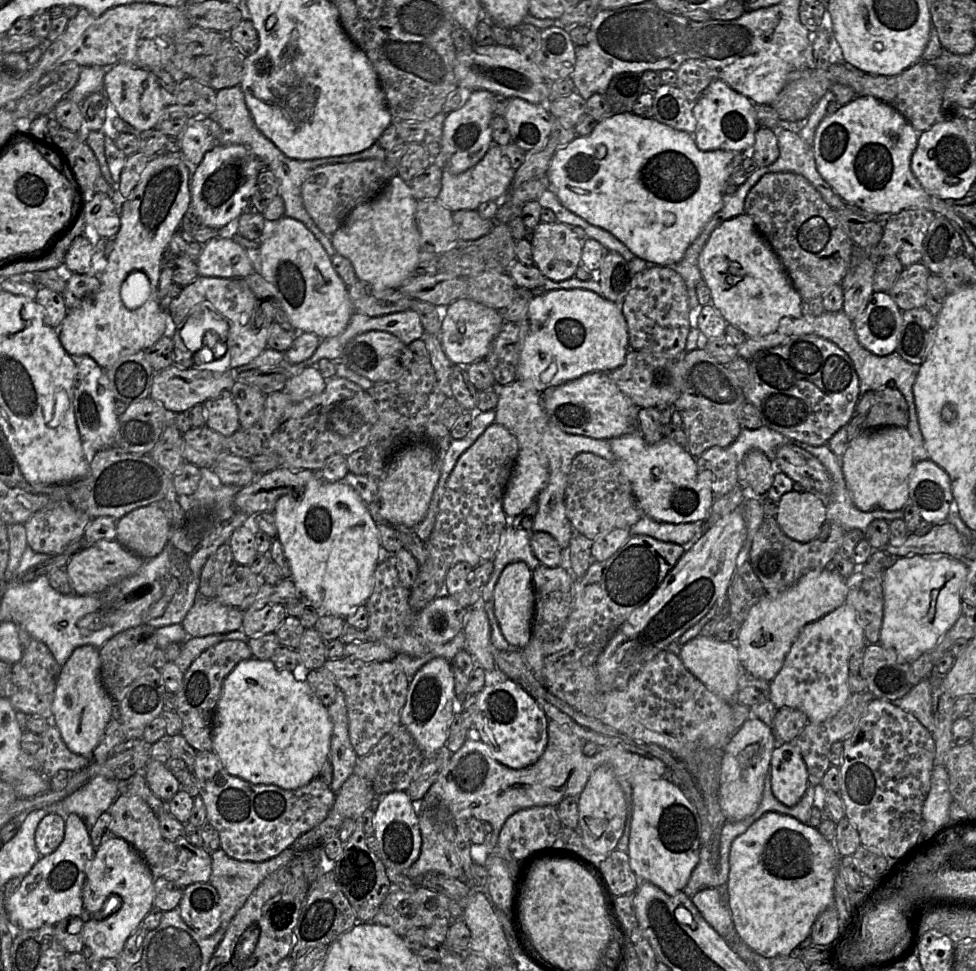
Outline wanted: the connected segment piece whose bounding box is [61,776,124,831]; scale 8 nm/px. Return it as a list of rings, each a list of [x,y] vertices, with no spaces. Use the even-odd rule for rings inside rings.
[[[96,776],[90,779],[83,787],[64,798],[61,801],[62,807],[67,814],[78,815],[90,831],[99,816],[103,812],[109,811],[109,808],[119,796],[119,781],[124,780],[114,780],[104,776]]]

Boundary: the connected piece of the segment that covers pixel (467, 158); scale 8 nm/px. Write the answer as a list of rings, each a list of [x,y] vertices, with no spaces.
[[[474,90],[466,103],[446,115],[441,150],[444,163],[453,174],[460,174],[476,165],[493,143],[491,121],[494,116],[494,94],[487,90]]]

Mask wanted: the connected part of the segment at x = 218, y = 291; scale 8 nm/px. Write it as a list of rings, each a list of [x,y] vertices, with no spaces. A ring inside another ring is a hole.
[[[198,276],[186,285],[180,295],[168,305],[168,313],[171,315],[178,331],[183,328],[190,316],[191,309],[203,301],[212,303],[217,312],[228,322],[227,338],[225,342],[221,341],[227,349],[220,360],[200,363],[193,367],[209,369],[214,373],[223,374],[248,364],[267,348],[270,324],[274,321],[274,308],[269,301],[256,298],[245,279]]]

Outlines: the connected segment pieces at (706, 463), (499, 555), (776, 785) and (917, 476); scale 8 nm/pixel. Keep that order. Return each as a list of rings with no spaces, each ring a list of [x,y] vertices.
[[[712,447],[704,451],[696,460],[698,473],[709,470],[713,474],[711,489],[716,496],[723,496],[735,486],[744,484],[739,481],[735,456],[729,448]]]
[[[508,525],[502,532],[498,550],[493,559],[493,571],[487,584],[481,589],[481,603],[493,602],[493,591],[504,568],[515,562],[524,562],[531,571],[540,562],[530,546],[530,532]]]
[[[794,741],[774,749],[769,773],[772,793],[784,806],[795,806],[806,793],[807,767]]]
[[[930,459],[916,462],[912,468],[908,484],[909,502],[915,506],[921,519],[932,524],[946,521],[949,511],[954,508],[954,498],[949,475]]]

